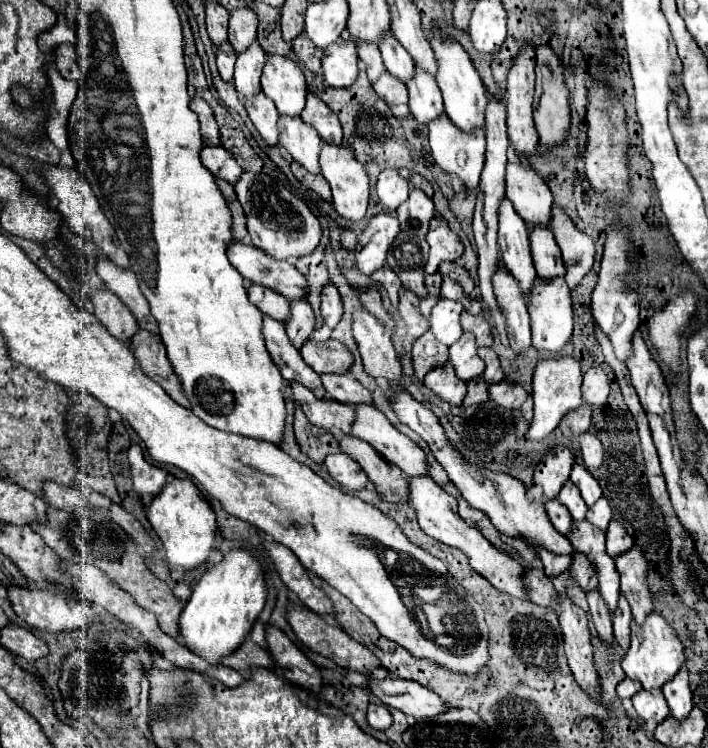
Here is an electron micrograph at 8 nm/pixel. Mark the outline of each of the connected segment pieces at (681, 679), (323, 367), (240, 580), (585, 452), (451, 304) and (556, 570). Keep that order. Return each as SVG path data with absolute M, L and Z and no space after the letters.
M680 667L676 677L672 677L672 681L664 683L662 691L664 691L664 697L668 701L672 717L682 721L692 709L692 691L688 685L688 669Z
M310 339L300 349L300 355L318 375L324 375L324 373L344 375L352 367L352 353L344 343L334 339L328 339L322 343Z
M230 549L220 563L206 569L206 573L200 577L194 593L190 595L182 615L180 615L180 633L184 639L184 645L204 657L208 663L220 663L224 655L230 655L250 633L256 617L260 615L264 603L268 597L268 587L264 581L262 565L252 557L246 549Z
M584 433L580 435L580 449L582 449L582 459L584 459L584 465L588 469L594 469L594 467L600 467L602 461L604 461L604 449L602 449L602 443L596 435L592 433Z
M442 299L432 307L430 313L430 323L432 323L432 333L436 339L444 345L452 345L460 339L464 333L460 327L460 313L462 313L462 303L456 303L452 299Z
M544 547L538 549L538 555L546 567L546 573L552 577L558 577L560 573L564 573L568 569L568 563L572 563L572 555L554 555Z

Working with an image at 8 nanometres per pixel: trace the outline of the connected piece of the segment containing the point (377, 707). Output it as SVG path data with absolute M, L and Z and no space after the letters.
M372 703L368 707L368 723L370 727L378 729L378 731L384 731L392 725L392 715L388 713L386 705L380 705L380 703Z

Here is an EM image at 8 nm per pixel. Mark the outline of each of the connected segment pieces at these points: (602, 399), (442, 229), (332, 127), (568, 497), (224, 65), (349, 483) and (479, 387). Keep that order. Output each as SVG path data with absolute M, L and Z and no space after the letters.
M590 367L584 373L584 385L582 385L582 395L584 403L590 407L602 407L608 399L610 393L610 379L602 367Z
M444 217L432 219L426 241L430 245L430 257L426 263L426 273L438 271L440 261L456 261L464 251L460 237L450 229L450 225Z
M312 91L306 95L306 107L300 117L304 123L314 125L326 143L342 143L342 127L336 113L328 109L318 95L312 95Z
M568 479L568 483L564 483L564 487L560 489L560 495L558 495L558 501L562 505L568 507L572 519L580 521L586 517L586 511L588 511L588 505L584 503L582 495L580 495L580 489L576 489L576 485Z
M222 43L216 51L216 65L220 71L220 77L224 81L232 81L232 73L234 73L234 61L236 61L236 51L234 47L230 47L230 43Z
M346 453L328 455L324 465L326 465L330 477L336 479L340 485L344 485L350 491L364 489L366 483L368 483L368 475L364 473L364 469Z
M478 375L476 379L468 381L468 393L464 397L464 407L484 403L484 401L488 401L488 385L484 383L484 377Z

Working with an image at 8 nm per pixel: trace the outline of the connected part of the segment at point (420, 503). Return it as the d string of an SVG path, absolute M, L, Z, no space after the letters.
M432 477L408 479L408 485L410 485L410 503L414 505L418 523L426 535L430 535L450 547L460 549L468 557L470 567L476 573L480 573L484 579L488 579L498 591L504 591L518 599L528 599L528 587L524 583L522 565L516 563L516 557L512 557L506 551L500 551L500 547L494 547L492 543L488 543L488 539L484 539L484 535L476 527L464 523L458 515L458 505L452 495L448 495L440 485L436 485L432 481Z

